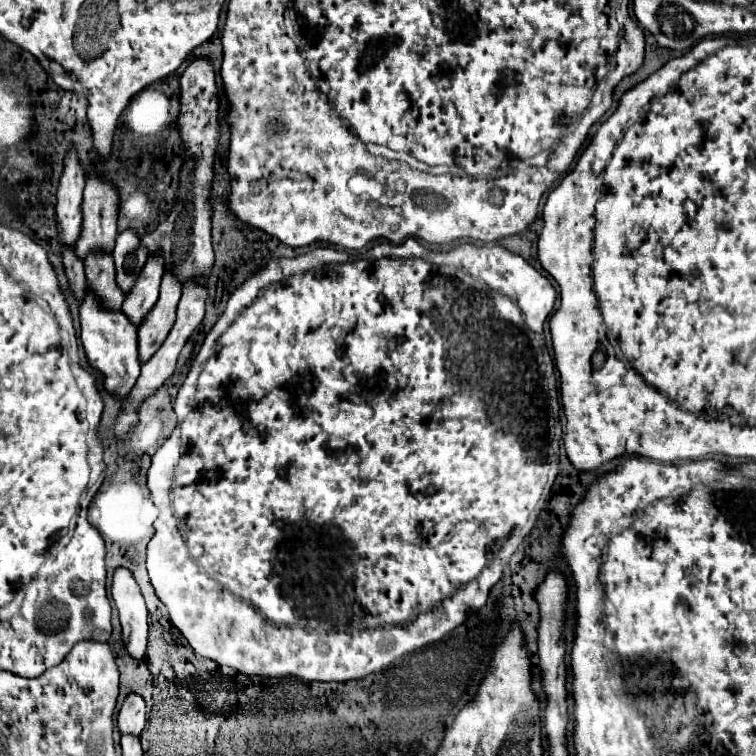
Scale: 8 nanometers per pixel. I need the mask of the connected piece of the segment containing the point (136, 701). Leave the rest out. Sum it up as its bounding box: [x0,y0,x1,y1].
[119,695,145,737]

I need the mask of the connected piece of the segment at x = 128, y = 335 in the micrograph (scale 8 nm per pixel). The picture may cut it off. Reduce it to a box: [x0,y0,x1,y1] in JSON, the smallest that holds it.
[79,291,139,399]

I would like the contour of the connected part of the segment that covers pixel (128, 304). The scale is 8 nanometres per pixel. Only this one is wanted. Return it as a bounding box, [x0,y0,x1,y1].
[123,257,163,327]

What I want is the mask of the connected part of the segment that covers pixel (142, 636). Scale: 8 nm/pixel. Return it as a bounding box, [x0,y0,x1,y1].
[111,569,147,661]

